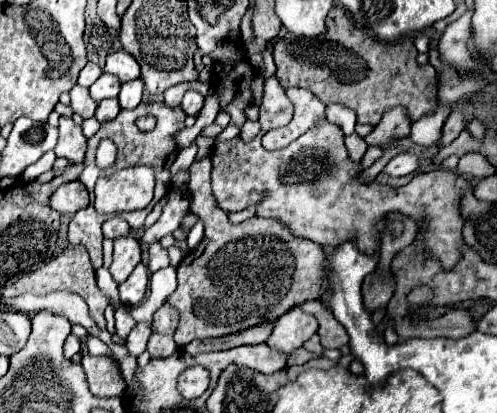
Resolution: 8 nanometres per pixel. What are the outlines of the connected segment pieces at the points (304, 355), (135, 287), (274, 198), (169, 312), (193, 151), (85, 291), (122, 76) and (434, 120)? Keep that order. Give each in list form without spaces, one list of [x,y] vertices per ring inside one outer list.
[[[300,347],[295,350],[287,359],[287,365],[303,365],[313,358],[318,358],[313,353],[308,352],[305,348]]]
[[[139,262],[137,268],[133,270],[133,274],[121,282],[117,288],[119,288],[119,298],[125,306],[133,306],[137,302],[143,300],[145,296],[145,290],[147,290],[147,282],[149,282],[149,270],[147,270],[147,264],[145,262]]]
[[[275,78],[265,82],[263,102],[259,106],[261,132],[255,140],[243,142],[241,138],[229,140],[229,150],[225,152],[225,142],[219,142],[211,154],[213,172],[211,184],[217,204],[225,212],[237,212],[247,206],[257,206],[257,216],[277,218],[291,226],[291,232],[301,238],[309,238],[321,246],[337,246],[355,238],[361,252],[373,254],[379,244],[377,224],[389,212],[401,212],[423,226],[423,244],[417,248],[427,256],[439,260],[443,268],[455,268],[461,260],[463,248],[463,222],[461,200],[467,192],[473,192],[473,180],[461,174],[435,170],[415,174],[407,186],[391,188],[377,182],[359,184],[355,176],[361,172],[357,162],[351,162],[343,146],[343,132],[331,122],[323,122],[297,140],[293,140],[283,150],[265,150],[261,138],[273,130],[287,126],[291,122],[293,104],[287,100],[285,90]]]
[[[163,304],[155,316],[153,316],[153,336],[149,340],[147,352],[151,358],[163,358],[171,356],[177,350],[177,344],[173,342],[173,330],[177,328],[179,312],[171,308],[169,304]]]
[[[193,144],[193,146],[189,146],[189,148],[185,148],[185,150],[179,150],[179,154],[177,154],[177,158],[175,158],[175,162],[173,162],[173,166],[171,166],[171,178],[175,176],[175,174],[179,174],[181,170],[189,170],[191,168],[191,162],[195,160],[195,156],[197,156],[197,146]]]
[[[67,246],[59,256],[51,258],[49,262],[45,262],[43,266],[39,266],[33,272],[23,274],[19,280],[15,280],[11,286],[5,288],[5,298],[11,296],[19,296],[21,292],[32,292],[37,295],[45,295],[49,292],[57,290],[69,290],[79,294],[87,306],[89,306],[89,316],[95,320],[95,324],[103,330],[105,328],[105,318],[103,318],[103,310],[109,306],[109,298],[99,290],[97,286],[97,278],[95,278],[95,268],[89,260],[89,254],[83,246]]]
[[[125,50],[109,54],[107,56],[107,64],[105,64],[103,70],[109,72],[109,74],[115,74],[121,82],[129,82],[129,80],[137,80],[139,78],[139,64]]]
[[[439,106],[435,114],[423,116],[423,120],[417,120],[415,124],[411,124],[411,140],[421,146],[437,144],[439,142],[439,136],[441,136],[443,122],[447,120],[449,112],[451,112],[449,108]]]

